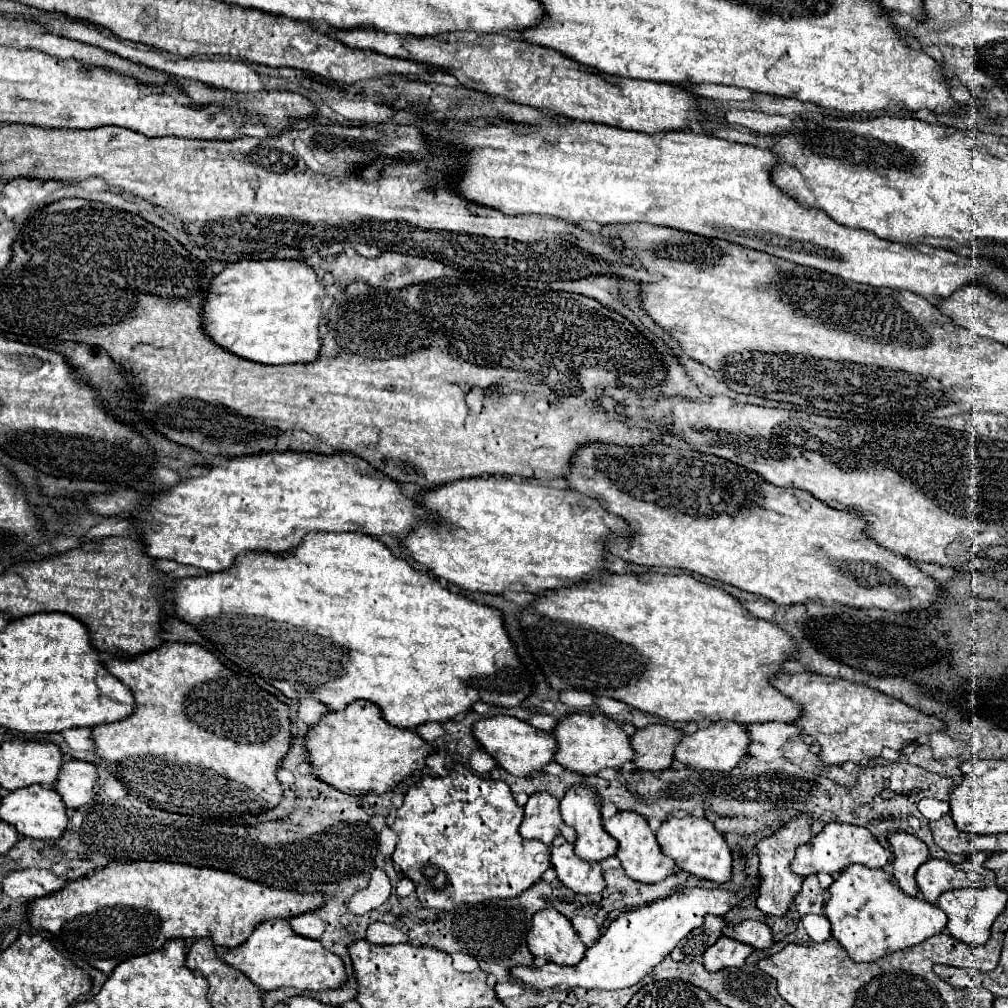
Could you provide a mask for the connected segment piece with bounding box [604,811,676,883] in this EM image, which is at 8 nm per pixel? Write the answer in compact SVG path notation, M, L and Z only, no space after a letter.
M618 811L614 817L604 821L604 829L618 841L616 857L620 859L620 863L630 879L640 881L640 883L658 883L674 873L676 863L662 853L662 849L656 841L656 835L650 831L648 821L642 815L632 813L632 811Z

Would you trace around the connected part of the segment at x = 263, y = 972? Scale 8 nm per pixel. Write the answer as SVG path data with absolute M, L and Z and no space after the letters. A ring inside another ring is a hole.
M270 919L260 923L254 933L238 947L214 947L218 957L246 975L262 993L280 989L280 987L298 987L310 991L324 991L342 987L346 981L346 971L334 953L324 949L320 941L296 935L286 919Z

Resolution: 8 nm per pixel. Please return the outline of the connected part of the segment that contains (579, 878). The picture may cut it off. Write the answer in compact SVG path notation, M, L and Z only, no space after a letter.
M562 835L554 839L552 849L552 867L558 873L558 879L576 893L602 893L606 883L600 873L600 863L582 861L574 855L572 843Z

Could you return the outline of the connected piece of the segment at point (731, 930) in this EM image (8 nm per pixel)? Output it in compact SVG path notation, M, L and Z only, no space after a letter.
M752 919L742 921L738 925L732 925L732 927L724 927L722 933L730 939L752 945L754 949L770 949L774 943L772 929L768 925L764 925L760 921L752 921Z

